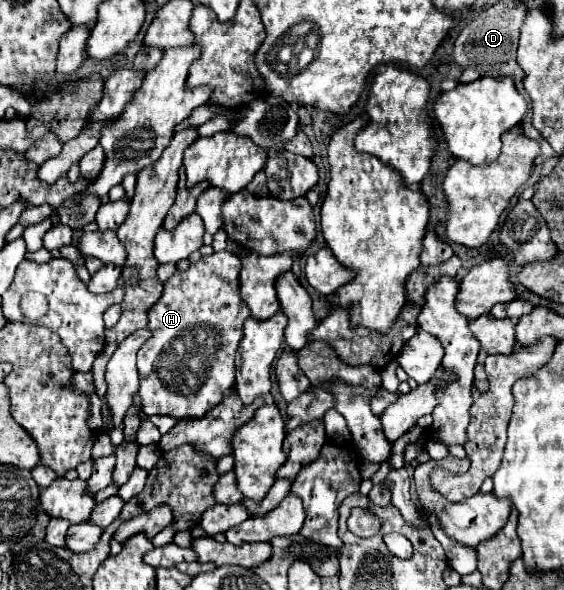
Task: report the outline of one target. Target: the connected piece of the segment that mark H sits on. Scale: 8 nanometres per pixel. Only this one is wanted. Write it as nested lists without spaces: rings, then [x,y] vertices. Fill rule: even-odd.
[[[213,252],[211,256],[201,256],[195,264],[189,266],[187,272],[173,274],[163,284],[161,298],[147,312],[149,322],[147,330],[151,332],[151,340],[143,344],[137,352],[137,370],[139,370],[139,398],[143,404],[143,412],[147,416],[161,414],[181,418],[183,414],[207,414],[219,400],[223,400],[223,392],[231,390],[235,384],[235,352],[239,340],[243,338],[243,322],[249,318],[249,308],[239,298],[239,268],[241,260],[231,252]],[[211,386],[211,400],[203,402],[201,396],[193,396],[185,392],[185,388],[201,388]]]

